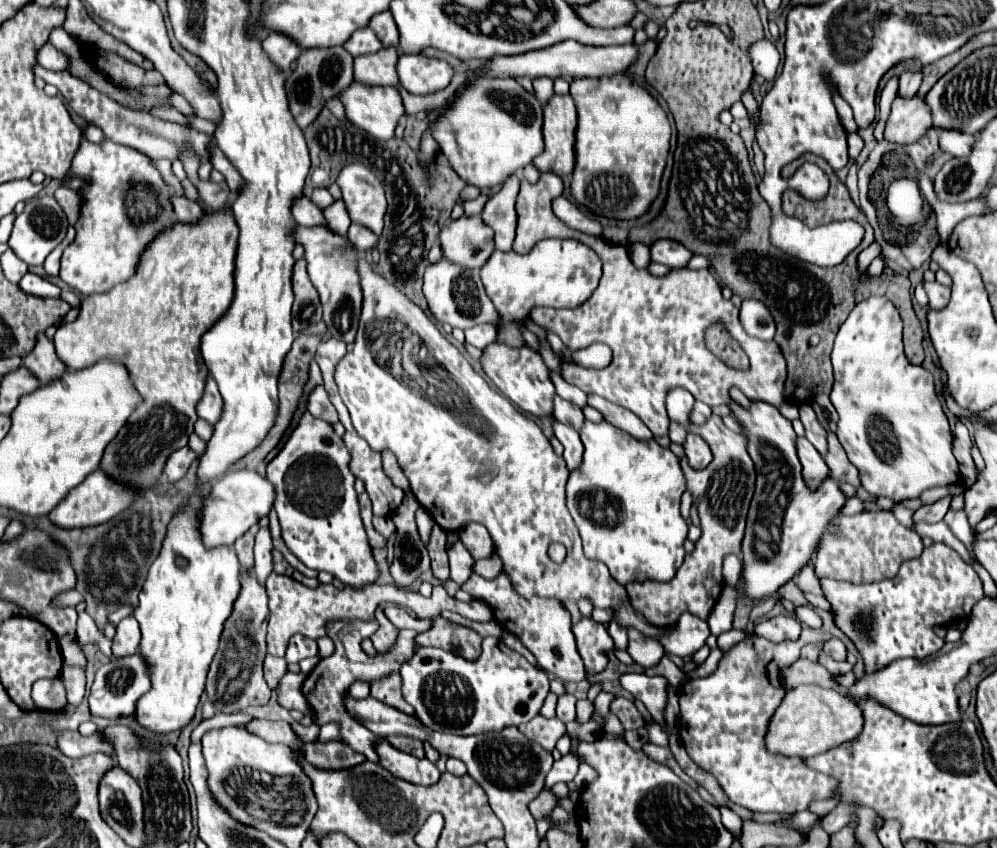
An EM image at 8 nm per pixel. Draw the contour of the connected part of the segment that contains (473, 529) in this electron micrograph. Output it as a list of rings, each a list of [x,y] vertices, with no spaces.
[[[468,523],[458,533],[458,537],[474,559],[486,559],[488,555],[494,555],[494,543],[492,543],[486,527],[482,527],[480,523]]]

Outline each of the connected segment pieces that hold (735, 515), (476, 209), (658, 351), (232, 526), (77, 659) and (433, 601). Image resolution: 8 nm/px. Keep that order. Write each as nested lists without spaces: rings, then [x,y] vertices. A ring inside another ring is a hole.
[[[712,414],[701,426],[689,425],[689,432],[700,435],[710,443],[712,449],[712,463],[702,471],[688,467],[682,461],[684,477],[688,481],[688,491],[698,505],[698,515],[702,523],[702,537],[696,543],[694,553],[686,555],[682,567],[674,575],[672,581],[642,581],[642,583],[628,583],[628,595],[632,599],[634,609],[644,613],[644,617],[658,625],[668,627],[678,621],[684,611],[698,615],[700,619],[708,619],[716,599],[722,593],[722,561],[730,551],[740,551],[740,543],[744,537],[744,525],[748,507],[754,493],[754,463],[746,451],[746,439],[740,433],[732,433],[720,416]]]
[[[480,195],[478,199],[474,199],[474,201],[466,201],[464,203],[464,209],[466,209],[466,215],[480,215],[482,213],[482,207],[484,207],[484,203],[486,203],[486,195]]]
[[[542,173],[538,183],[520,179],[516,197],[516,253],[528,253],[542,239],[576,239],[596,251],[602,259],[602,279],[588,301],[576,309],[532,309],[532,321],[542,329],[556,333],[572,351],[584,349],[592,343],[606,343],[612,349],[612,363],[604,369],[588,369],[574,363],[562,363],[562,377],[570,385],[580,387],[584,393],[600,395],[620,407],[636,413],[654,437],[668,435],[666,393],[674,387],[684,387],[710,407],[728,405],[728,389],[736,385],[750,401],[764,401],[780,407],[784,399],[786,359],[780,347],[770,341],[760,341],[746,335],[738,319],[738,307],[726,301],[720,285],[708,269],[674,269],[666,277],[654,277],[648,271],[634,267],[628,249],[610,245],[592,235],[566,227],[550,209],[554,197],[562,193],[562,179],[552,173]],[[722,321],[728,335],[740,343],[750,359],[748,371],[738,371],[724,365],[714,353],[706,349],[704,333],[710,325]]]
[[[240,469],[226,473],[222,479],[218,479],[208,495],[204,499],[204,511],[202,511],[202,541],[208,547],[222,547],[222,545],[234,545],[238,537],[242,537],[252,525],[256,525],[262,517],[266,517],[274,505],[276,491],[272,483],[262,477],[260,473],[252,469]]]
[[[74,633],[60,637],[60,651],[62,651],[62,659],[64,659],[64,663],[68,663],[68,667],[84,667],[86,669],[86,657],[84,657],[82,647],[78,645]]]
[[[272,573],[266,581],[266,591],[268,591],[268,607],[270,607],[270,619],[268,619],[268,653],[276,655],[276,657],[284,657],[288,639],[296,633],[306,635],[306,637],[324,637],[326,635],[326,621],[328,619],[374,619],[374,611],[376,605],[380,605],[382,601],[392,601],[396,605],[402,607],[410,607],[414,609],[414,613],[422,619],[422,617],[430,617],[430,615],[440,615],[444,609],[460,613],[462,617],[474,619],[474,621],[490,621],[492,619],[492,611],[484,605],[484,603],[462,603],[454,597],[450,597],[446,593],[443,585],[438,584],[433,587],[432,597],[424,599],[418,593],[410,593],[404,587],[396,587],[396,585],[372,585],[372,587],[364,587],[364,589],[352,589],[352,587],[344,587],[342,591],[336,589],[334,585],[320,585],[316,589],[310,589],[298,581],[294,581],[292,577],[286,575],[278,575]]]

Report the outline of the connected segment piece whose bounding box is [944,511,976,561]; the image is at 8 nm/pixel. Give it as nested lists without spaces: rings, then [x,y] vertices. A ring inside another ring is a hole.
[[[948,511],[948,513],[946,513],[946,517],[944,517],[944,521],[946,521],[946,525],[952,529],[952,533],[954,533],[954,535],[964,543],[964,545],[968,545],[970,555],[972,555],[972,559],[976,561],[974,551],[972,551],[972,543],[974,543],[974,529],[970,527],[970,523],[968,523],[968,519],[966,519],[964,511]]]

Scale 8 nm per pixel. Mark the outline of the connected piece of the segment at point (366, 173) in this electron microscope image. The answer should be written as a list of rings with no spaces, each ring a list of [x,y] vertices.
[[[346,165],[338,175],[338,187],[342,189],[342,201],[348,209],[352,223],[368,227],[380,235],[384,227],[386,197],[378,177],[364,165]]]

